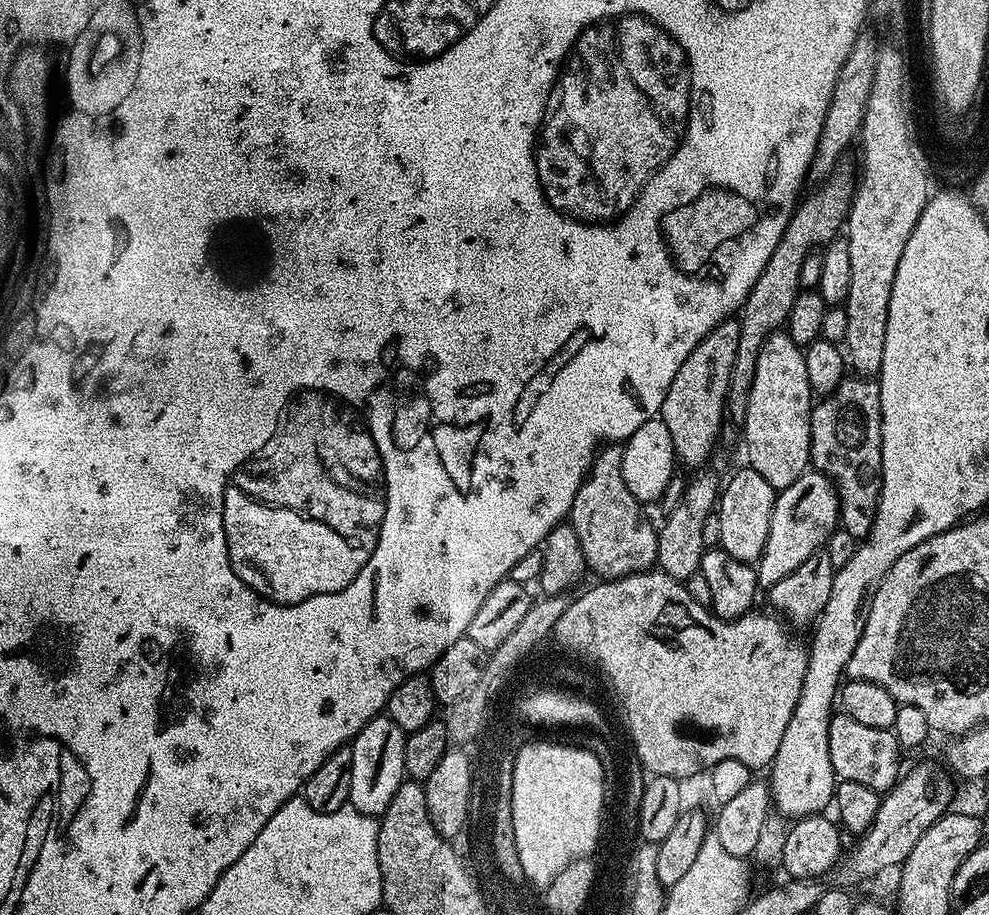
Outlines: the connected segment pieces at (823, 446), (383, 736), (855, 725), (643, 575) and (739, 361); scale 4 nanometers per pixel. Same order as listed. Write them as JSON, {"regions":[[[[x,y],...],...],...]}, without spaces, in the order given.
{"regions":[[[[845,378],[827,396],[812,405],[810,418],[810,461],[815,471],[821,472],[834,487],[840,499],[839,527],[851,536],[863,538],[872,530],[876,507],[880,501],[882,478],[882,418],[880,417],[880,385],[872,378]]],[[[386,714],[374,717],[366,726],[362,726],[355,740],[351,741],[352,765],[350,766],[350,794],[348,804],[357,808],[362,814],[380,818],[390,800],[394,798],[395,791],[406,780],[404,775],[404,738],[406,733],[398,727]]],[[[836,714],[828,721],[828,734],[830,766],[836,771],[837,781],[862,782],[862,786],[870,786],[870,790],[883,794],[900,779],[902,749],[892,728],[862,726],[862,722],[854,722],[854,718]]],[[[659,570],[630,574],[621,580],[604,580],[596,583],[600,584],[586,589],[576,601],[573,599],[568,603],[566,610],[552,628],[551,639],[557,640],[565,648],[565,653],[585,656],[587,660],[604,664],[604,668],[608,668],[608,676],[616,680],[616,688],[620,688],[623,700],[628,700],[632,732],[636,732],[637,757],[643,767],[652,776],[669,776],[681,782],[687,781],[687,776],[696,776],[699,772],[707,773],[723,760],[737,760],[753,770],[767,769],[774,754],[778,754],[782,734],[786,734],[786,726],[794,714],[794,706],[798,706],[798,694],[802,694],[802,678],[806,678],[808,665],[808,649],[805,641],[788,636],[789,629],[785,621],[776,614],[767,616],[764,612],[753,610],[737,620],[718,618],[712,611],[694,602],[694,598],[690,598],[687,587],[681,581]]],[[[840,170],[833,171],[827,180],[819,185],[817,192],[812,192],[797,203],[796,211],[792,213],[790,222],[778,242],[774,246],[774,254],[770,254],[770,262],[766,262],[766,270],[758,274],[758,282],[750,290],[744,307],[738,313],[740,333],[738,334],[738,354],[734,358],[734,370],[728,387],[727,411],[743,417],[750,386],[754,386],[754,370],[758,366],[758,350],[762,342],[773,332],[781,331],[788,323],[790,306],[794,306],[794,298],[802,291],[798,282],[798,274],[802,271],[802,261],[806,254],[817,251],[828,244],[845,227],[848,219],[848,209],[852,207],[854,191],[853,177],[848,177]]]]}

